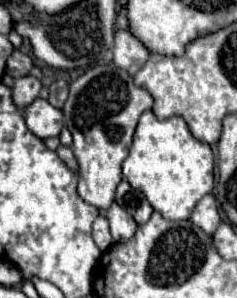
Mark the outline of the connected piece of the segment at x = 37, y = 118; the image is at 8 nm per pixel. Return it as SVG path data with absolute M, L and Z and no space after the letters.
M34 100L26 112L24 112L26 126L38 136L38 138L50 138L58 136L62 130L62 110L54 108L48 100Z

